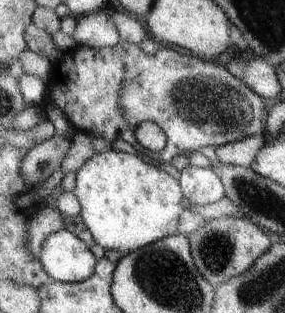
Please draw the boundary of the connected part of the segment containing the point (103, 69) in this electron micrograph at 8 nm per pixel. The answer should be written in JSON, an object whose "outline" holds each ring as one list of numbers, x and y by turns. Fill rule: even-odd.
{"outline":[[119,39,116,45,106,46,106,47,86,47,86,45,78,45,74,47,72,51,64,51,60,55,58,61,50,62,52,69,50,69,50,79,46,81,46,87,48,87,48,93,46,93,46,101,40,105,26,105,26,107,38,107,42,108,44,115,46,115,46,107,49,105,54,105,62,111,64,117,66,117,68,123,75,127,76,130,83,131,84,133,89,133,92,137,97,137,100,139,106,139,106,141,114,141,115,139,122,139,126,143,130,144,138,154,146,155,149,159,154,161,160,161,160,163,169,163,170,159,178,154,188,154,190,152,196,151,204,146,214,146,218,147,220,144,225,144,228,142,234,142,238,139,244,139,244,137,250,137,252,135,265,134,264,125,266,125,266,107,264,107,263,97,256,95,254,91,250,91,245,83,242,83,240,79,236,79,224,66,218,64,215,60,208,61,202,60,198,57,192,57,187,55,178,54,174,49,166,49,164,46,158,49,154,54,147,55,137,45,122,41],[142,121,151,121,156,123,160,129,164,132,165,143,164,147,160,151,150,151,145,147,142,147,136,141,134,137,134,131,138,127,138,123]]}

